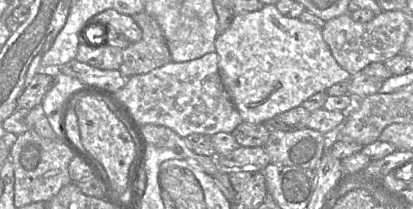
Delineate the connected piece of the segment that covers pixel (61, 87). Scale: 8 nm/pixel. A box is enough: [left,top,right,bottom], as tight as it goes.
[41,71,84,117]

